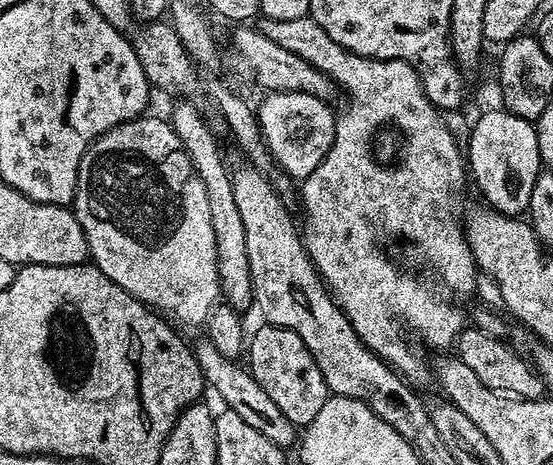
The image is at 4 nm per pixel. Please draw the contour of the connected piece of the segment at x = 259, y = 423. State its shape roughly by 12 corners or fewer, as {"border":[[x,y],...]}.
{"border":[[203,335],[192,346],[204,382],[282,449],[298,428],[253,379]]}

